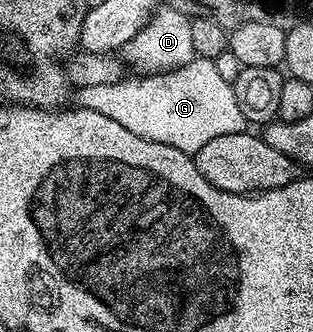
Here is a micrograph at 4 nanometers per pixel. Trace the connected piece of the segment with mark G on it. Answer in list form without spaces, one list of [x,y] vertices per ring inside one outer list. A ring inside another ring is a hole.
[[[196,57],[179,69],[147,74],[141,78],[123,78],[119,83],[76,88],[73,92],[74,105],[114,119],[131,134],[173,145],[192,156],[212,138],[248,129],[248,120],[235,100],[233,85],[222,79],[214,60]]]

